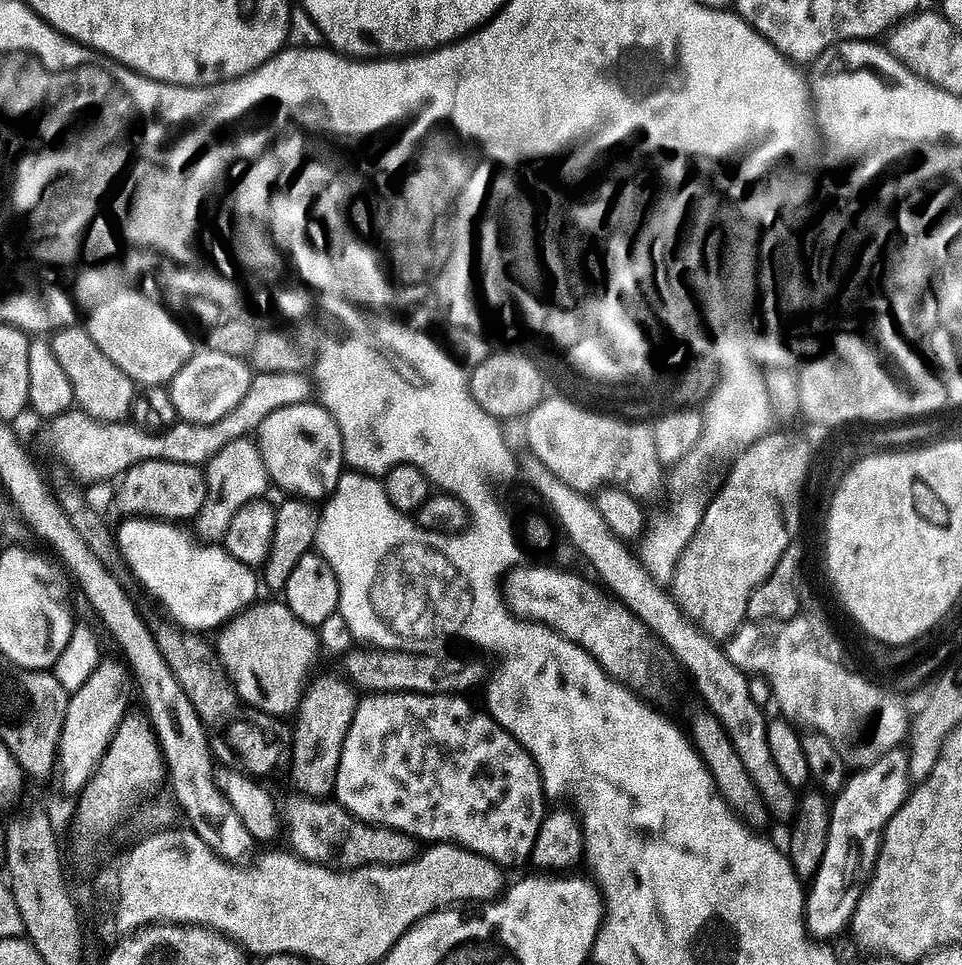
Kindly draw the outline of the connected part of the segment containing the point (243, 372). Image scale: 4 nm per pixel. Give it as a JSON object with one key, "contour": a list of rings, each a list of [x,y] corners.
{"contour":[[[211,350],[197,351],[192,361],[173,378],[170,385],[177,417],[186,424],[214,424],[235,410],[252,385],[254,372],[244,358],[230,358]]]}

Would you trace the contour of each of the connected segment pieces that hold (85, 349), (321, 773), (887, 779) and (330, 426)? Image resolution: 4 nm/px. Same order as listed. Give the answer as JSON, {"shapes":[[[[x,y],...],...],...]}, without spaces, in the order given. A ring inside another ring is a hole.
{"shapes":[[[[87,327],[61,328],[51,337],[50,343],[54,358],[58,358],[62,370],[66,370],[66,378],[70,378],[70,386],[74,386],[79,411],[103,424],[123,424],[131,417],[138,386],[129,376],[122,374],[122,370],[118,370],[102,350],[98,350],[98,342],[94,342]]],[[[322,676],[311,681],[300,703],[300,711],[294,717],[296,728],[294,724],[291,729],[292,784],[299,795],[314,800],[322,800],[335,793],[338,766],[342,762],[342,746],[356,713],[357,689],[341,676]]],[[[897,750],[886,754],[869,768],[859,769],[855,774],[849,775],[848,785],[835,797],[832,806],[832,821],[830,822],[830,838],[826,842],[826,858],[822,858],[822,866],[818,866],[818,874],[810,881],[806,892],[804,905],[804,918],[808,925],[808,934],[816,942],[832,942],[835,936],[849,931],[852,915],[864,893],[864,887],[872,879],[872,871],[880,857],[880,847],[884,841],[886,826],[902,810],[913,791],[914,783],[909,772],[909,753]]],[[[316,402],[290,406],[286,410],[278,410],[274,414],[270,414],[270,418],[266,418],[266,422],[262,422],[258,433],[258,443],[262,458],[266,462],[269,481],[275,487],[277,484],[282,491],[289,492],[286,494],[292,498],[299,498],[305,502],[327,501],[328,497],[335,492],[341,476],[346,471],[342,434],[332,415]]]]}

